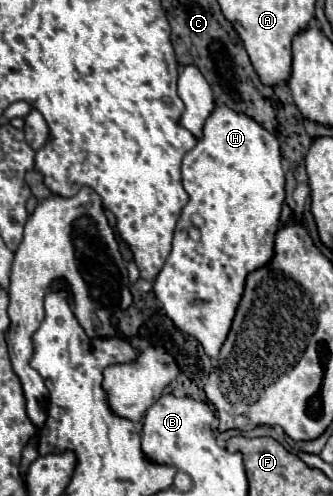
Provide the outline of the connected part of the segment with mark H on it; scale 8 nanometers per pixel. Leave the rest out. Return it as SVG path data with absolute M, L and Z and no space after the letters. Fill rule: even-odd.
M219 104L213 108L211 116L207 118L205 126L203 126L203 136L197 140L197 144L183 156L183 166L181 166L181 172L183 172L183 188L187 190L189 194L189 202L185 204L183 212L181 212L181 218L177 222L177 228L175 228L175 236L173 236L173 250L163 266L163 270L159 272L155 284L153 284L153 292L155 292L155 298L163 304L163 312L167 314L167 318L171 318L171 322L183 332L183 334L189 334L193 338L197 338L205 350L205 354L211 358L211 360L218 359L221 350L221 344L225 342L225 336L231 328L231 322L233 322L233 316L235 316L235 310L237 310L237 304L241 300L241 288L245 288L245 276L261 266L265 266L271 258L273 258L273 240L275 240L275 232L279 230L279 216L281 216L281 204L285 200L285 172L281 168L281 150L279 150L279 142L277 138L265 130L261 124L257 124L251 116L245 116L243 112L233 112L231 108L225 108L225 104Z

